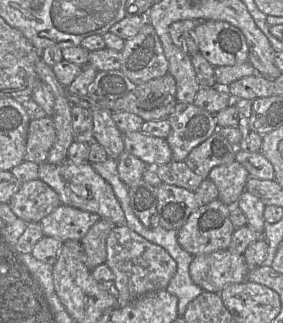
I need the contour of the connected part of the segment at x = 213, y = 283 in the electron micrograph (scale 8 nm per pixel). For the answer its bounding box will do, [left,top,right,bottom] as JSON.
[189,249,249,294]

